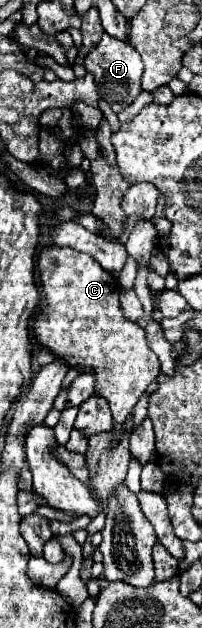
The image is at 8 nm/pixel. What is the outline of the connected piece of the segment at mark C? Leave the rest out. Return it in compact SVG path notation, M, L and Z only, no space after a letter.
M56 244L46 246L38 256L38 272L40 272L42 292L44 292L44 304L40 312L36 314L36 320L32 326L34 338L44 348L48 348L56 358L62 358L70 368L80 366L82 372L94 372L96 376L94 394L102 396L108 402L114 424L116 426L124 424L124 420L128 418L128 414L132 412L140 396L146 392L148 384L156 380L160 362L158 362L158 356L148 348L144 330L122 314L120 300L118 300L122 286L92 256L82 254L68 246L56 246Z

